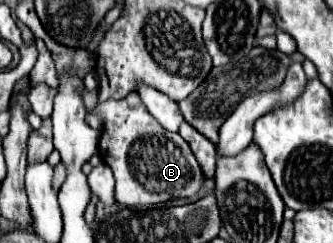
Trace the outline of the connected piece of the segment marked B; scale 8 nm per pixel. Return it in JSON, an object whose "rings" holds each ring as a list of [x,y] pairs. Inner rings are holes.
{"rings":[[[139,94],[97,102],[95,114],[103,116],[103,148],[99,148],[99,156],[115,174],[115,202],[119,206],[159,204],[171,198],[189,198],[199,192],[205,176],[189,144],[177,132],[169,132],[155,122]]]}

